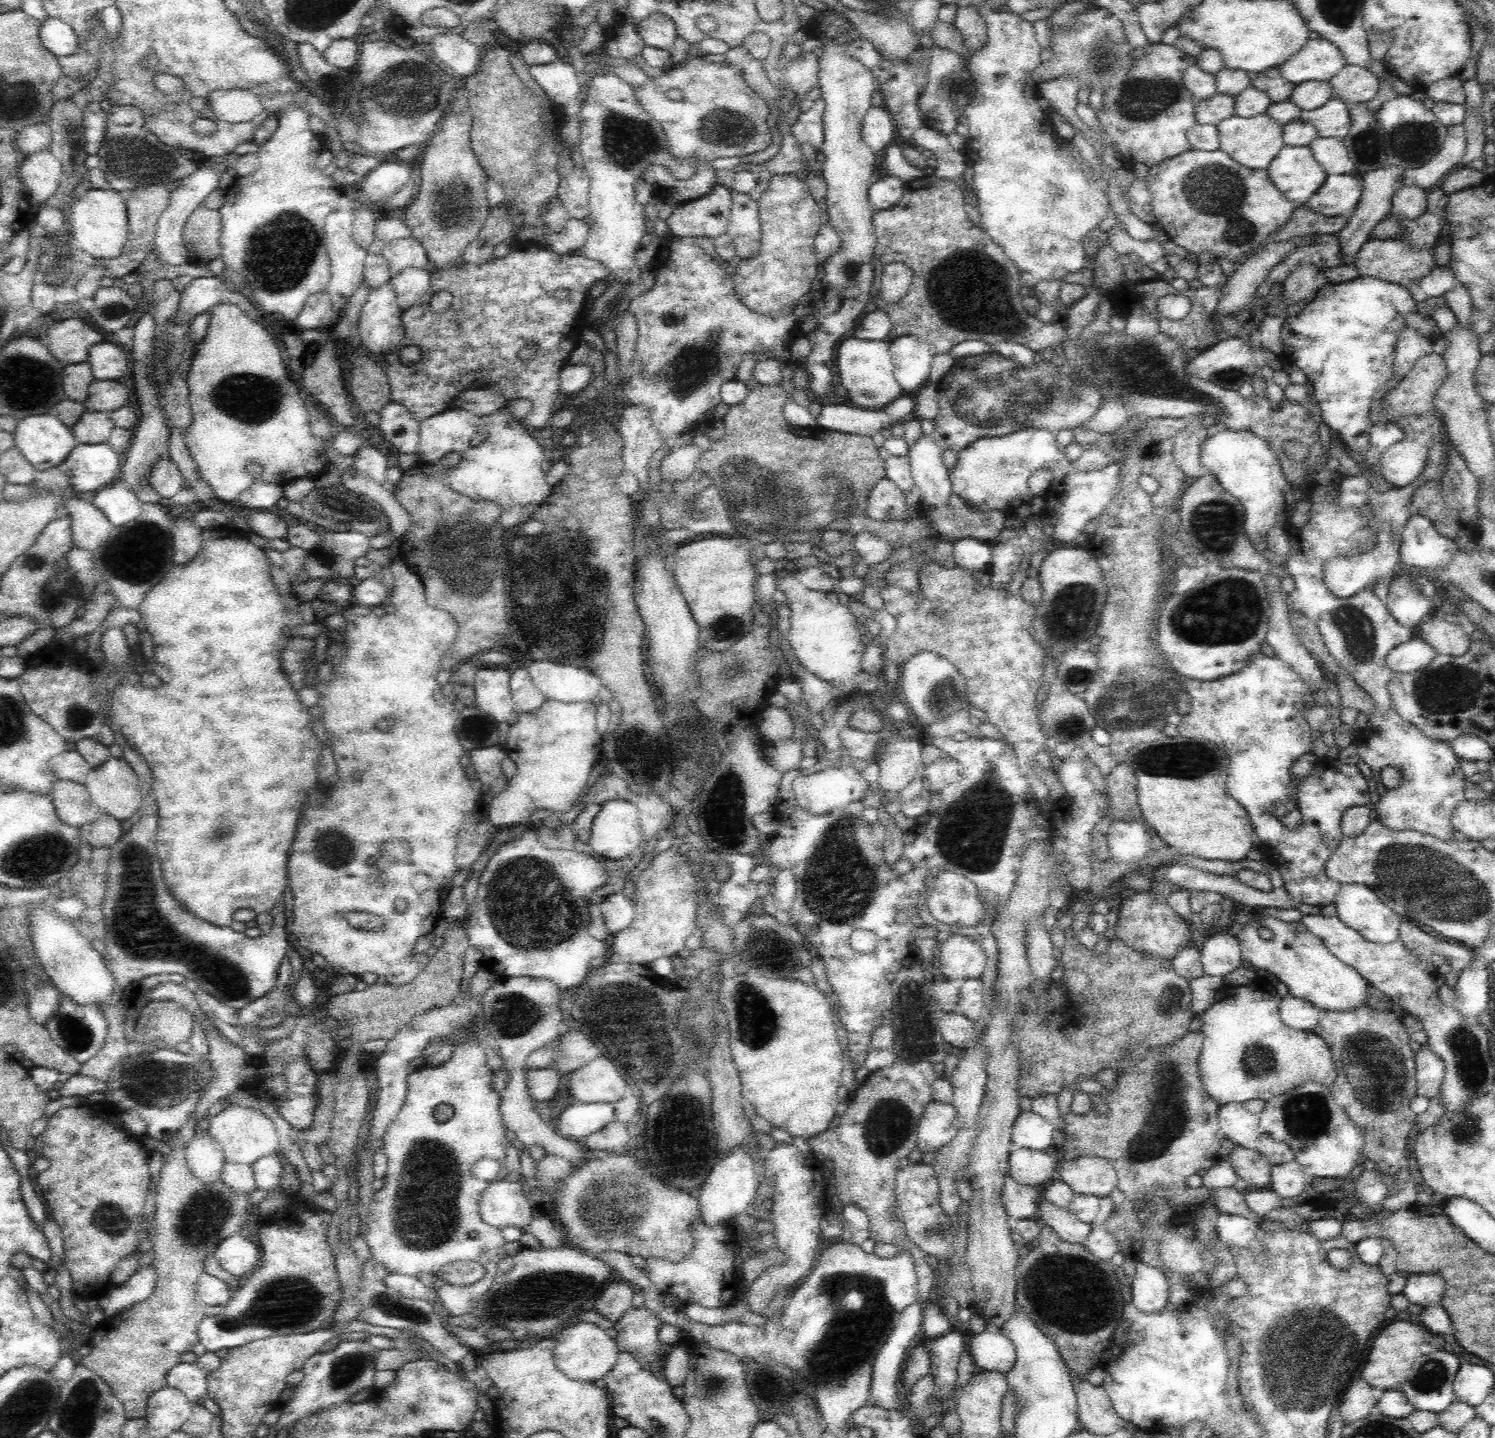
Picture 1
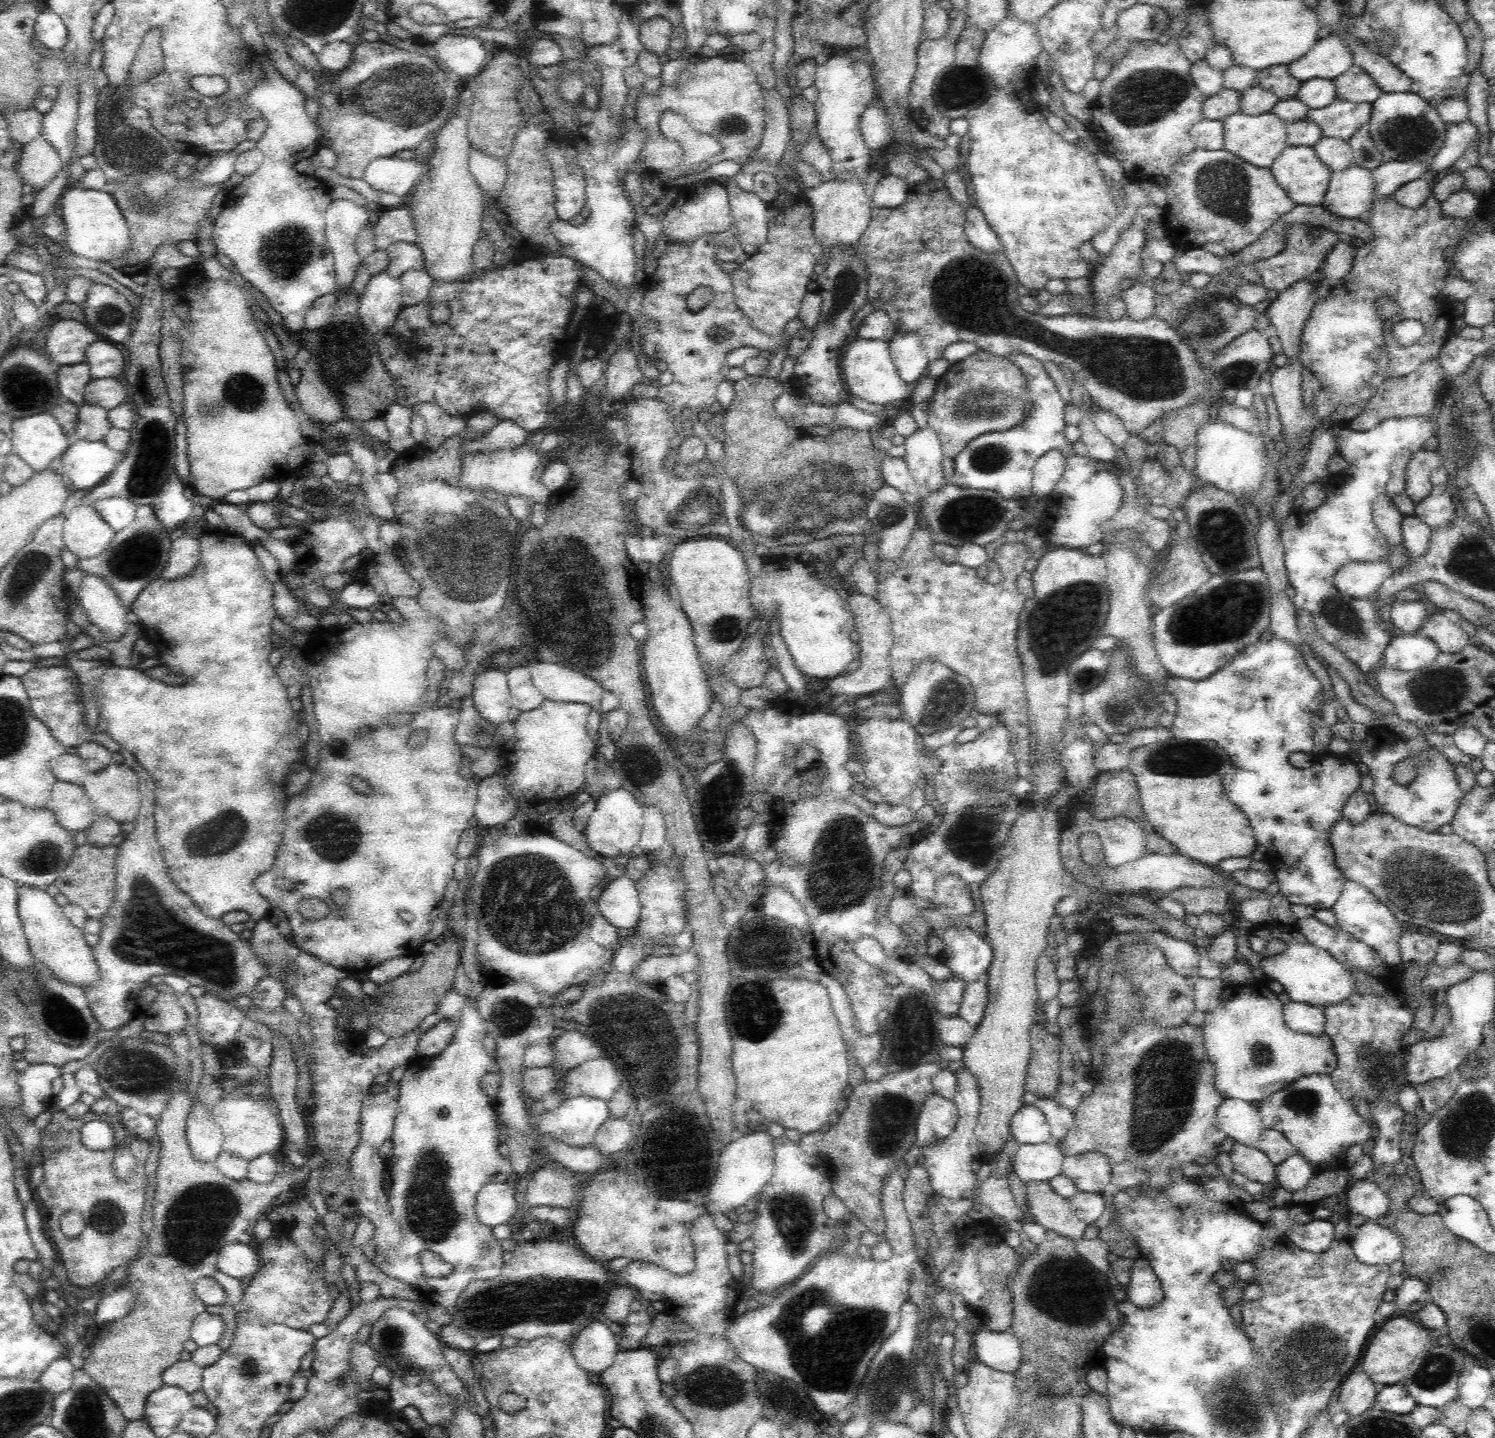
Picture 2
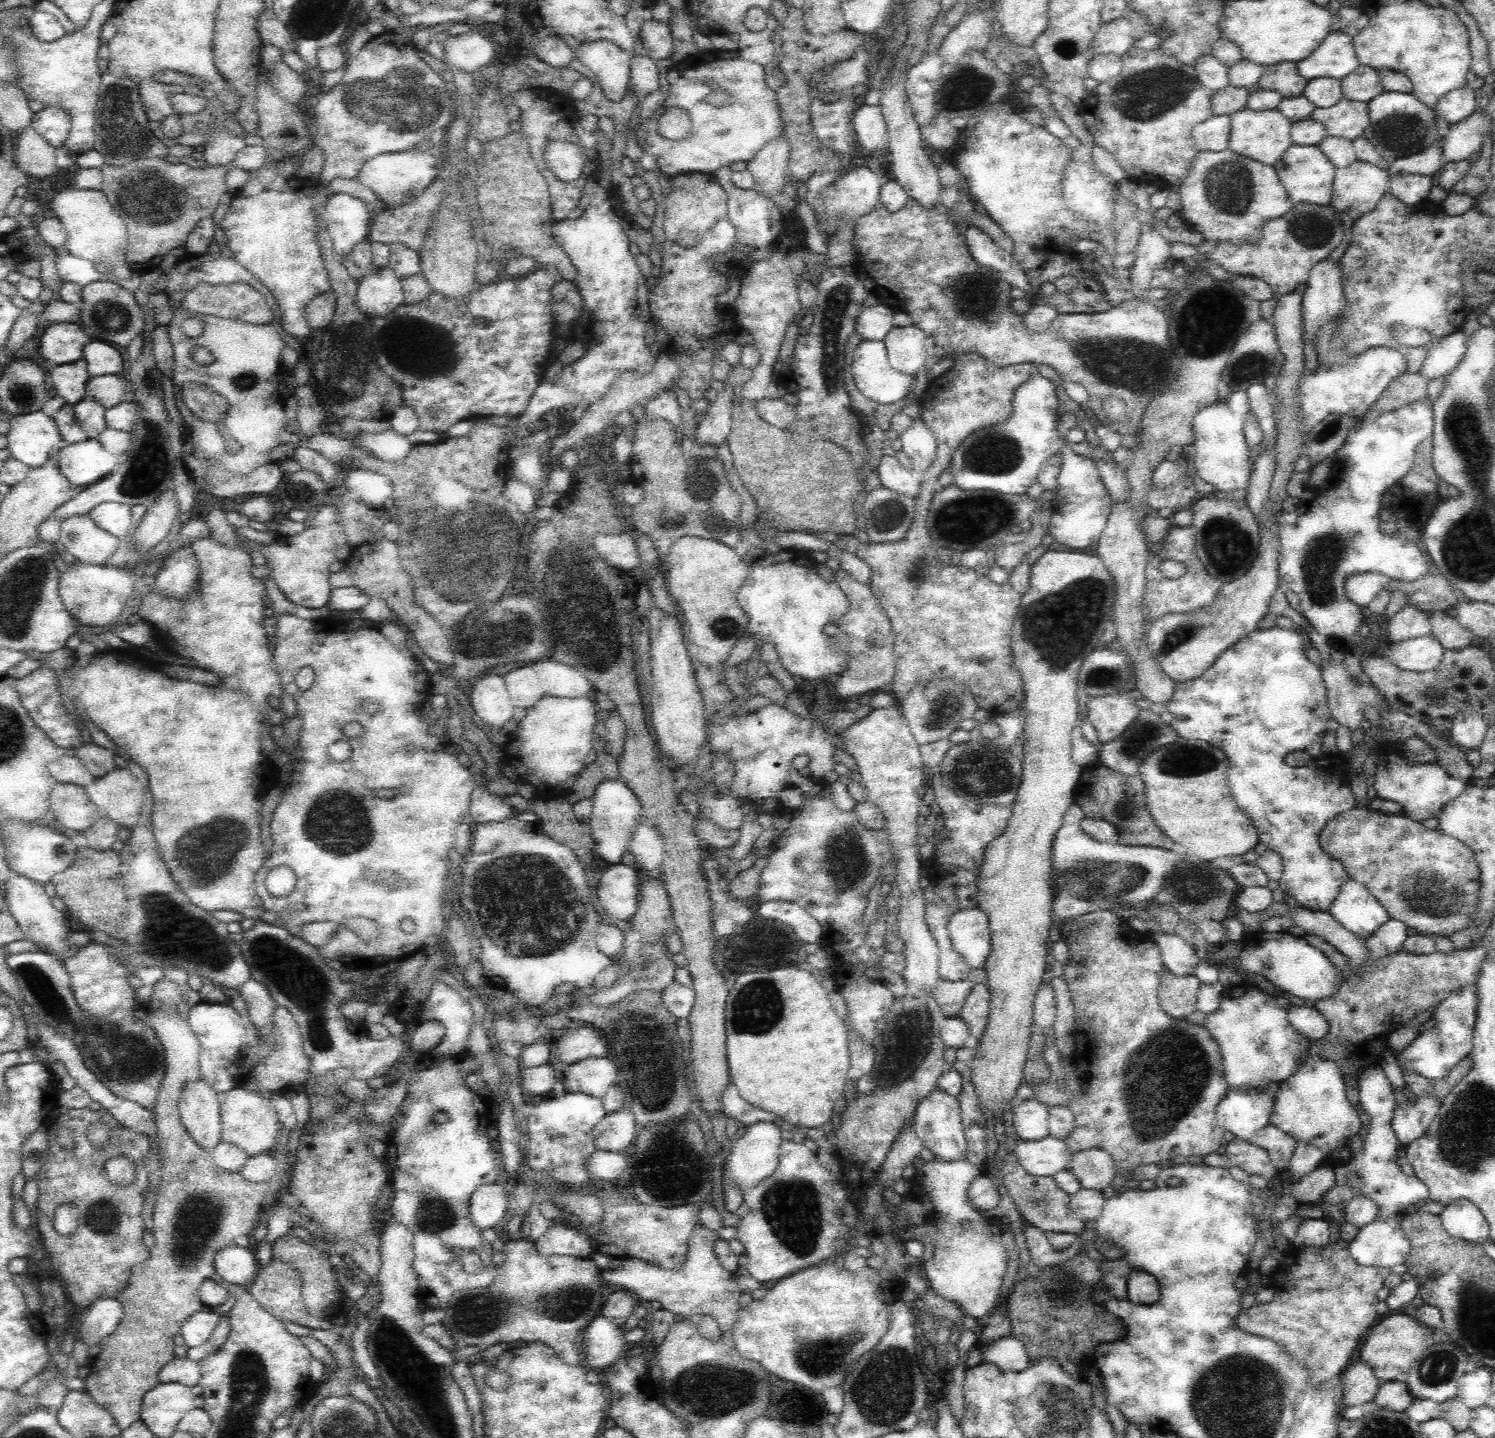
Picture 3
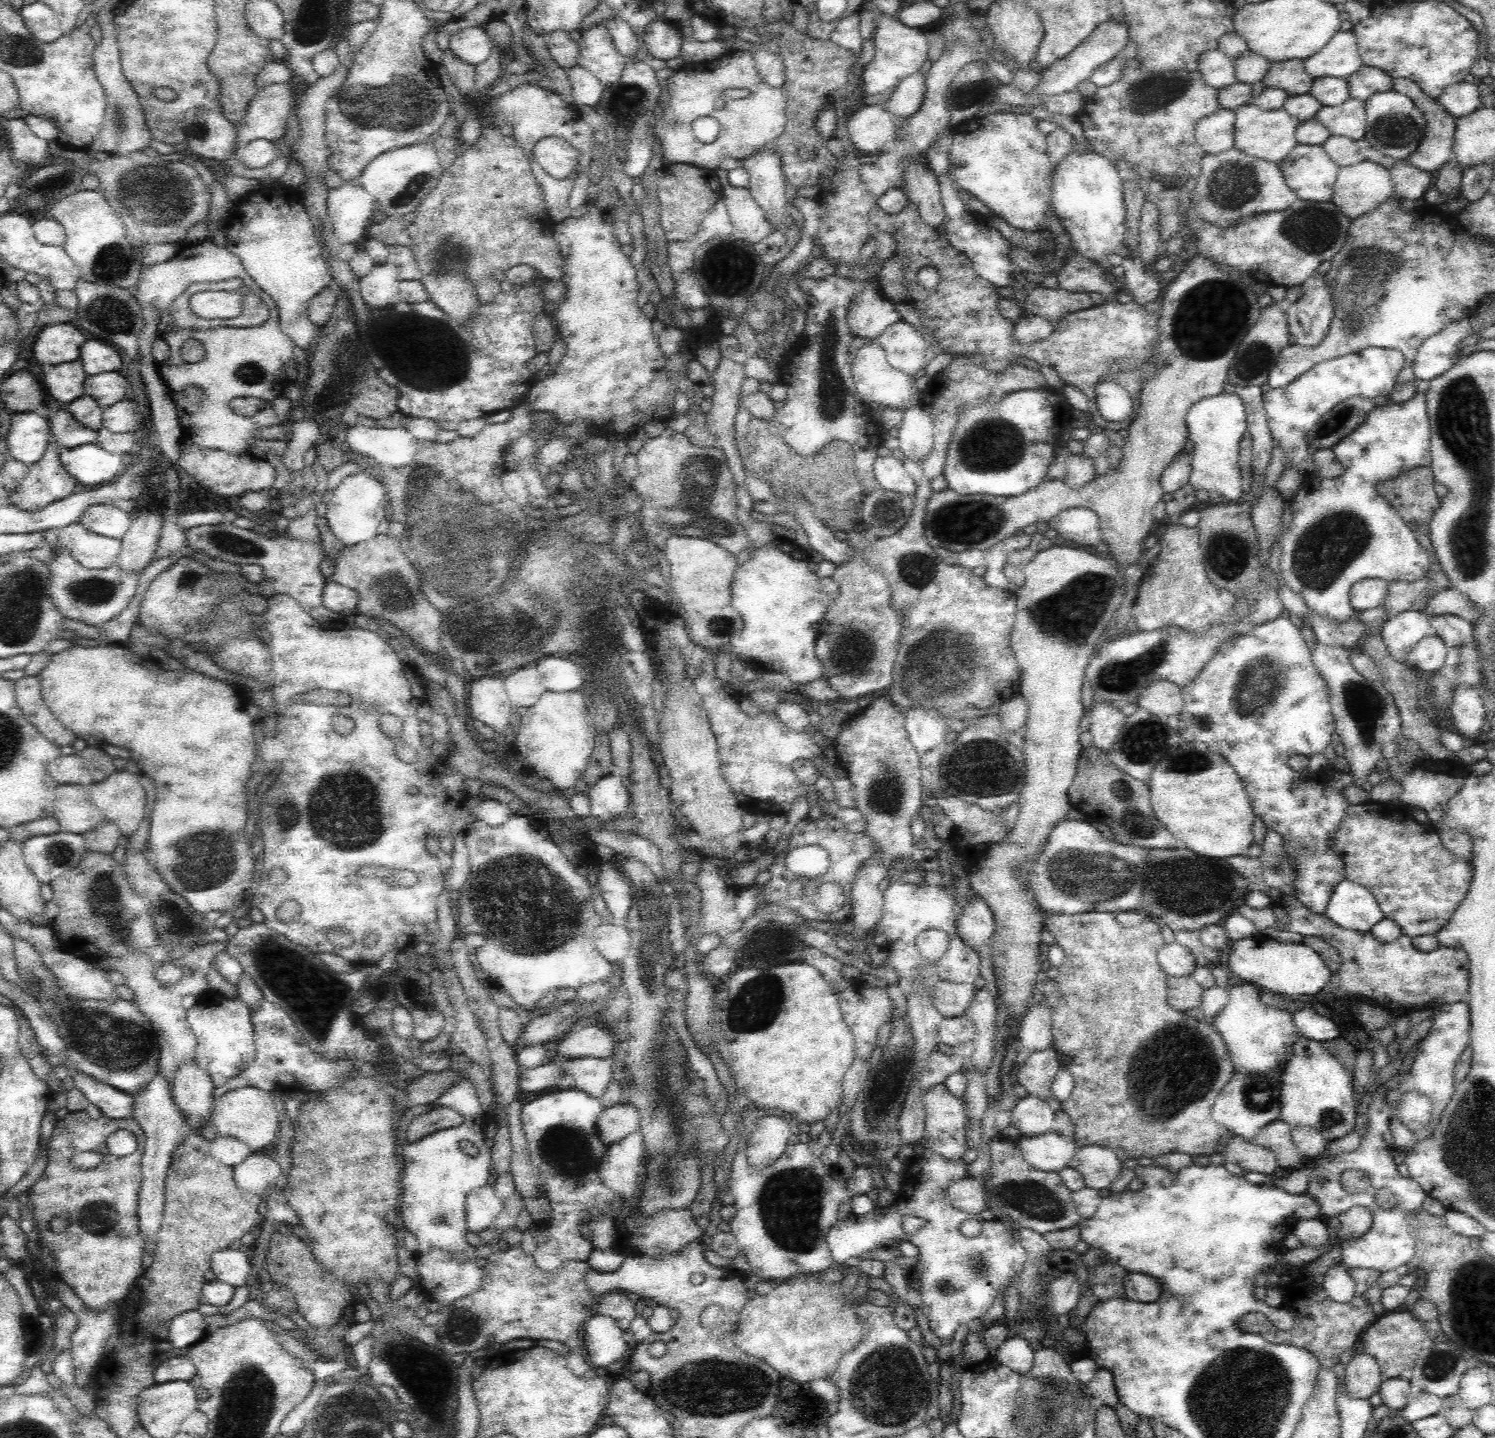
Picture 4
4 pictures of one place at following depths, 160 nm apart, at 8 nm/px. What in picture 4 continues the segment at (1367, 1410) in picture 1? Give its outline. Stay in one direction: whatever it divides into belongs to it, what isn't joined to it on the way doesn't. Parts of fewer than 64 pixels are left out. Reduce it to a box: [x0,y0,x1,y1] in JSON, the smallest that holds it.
[1343,1348,1384,1398]

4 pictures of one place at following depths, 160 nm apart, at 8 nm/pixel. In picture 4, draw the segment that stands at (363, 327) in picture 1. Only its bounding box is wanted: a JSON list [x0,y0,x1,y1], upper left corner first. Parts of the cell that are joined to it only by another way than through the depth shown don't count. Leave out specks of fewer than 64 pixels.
[359,264,402,310]

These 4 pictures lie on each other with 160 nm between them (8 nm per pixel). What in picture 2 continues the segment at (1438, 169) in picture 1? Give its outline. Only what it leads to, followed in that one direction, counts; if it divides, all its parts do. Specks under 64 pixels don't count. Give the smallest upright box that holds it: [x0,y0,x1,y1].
[1429,119,1478,180]

